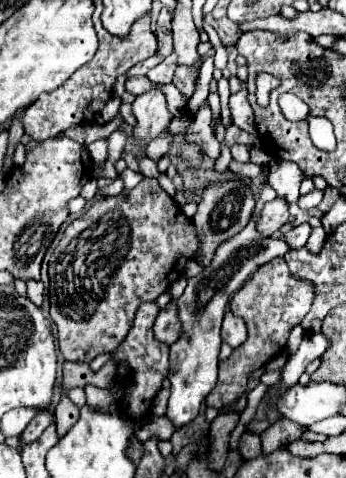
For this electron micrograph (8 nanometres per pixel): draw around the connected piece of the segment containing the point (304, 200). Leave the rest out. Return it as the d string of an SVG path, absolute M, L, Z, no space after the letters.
M313 189L311 193L301 195L299 201L297 201L297 205L299 205L299 209L313 209L313 207L317 207L321 203L321 199L323 199L323 191Z

